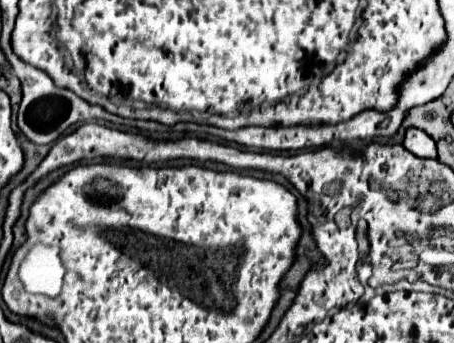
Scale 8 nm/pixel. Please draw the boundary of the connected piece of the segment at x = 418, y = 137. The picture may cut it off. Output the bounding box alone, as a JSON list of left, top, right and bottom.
[403,128,435,158]

